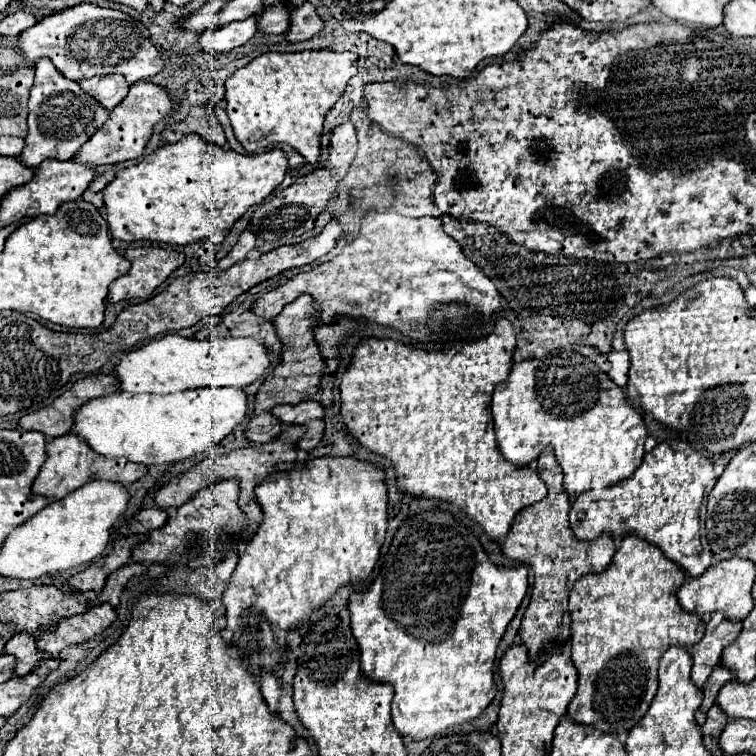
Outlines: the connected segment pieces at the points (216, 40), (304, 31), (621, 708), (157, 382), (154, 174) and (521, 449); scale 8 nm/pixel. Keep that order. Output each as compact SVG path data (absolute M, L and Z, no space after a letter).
M250 16L228 26L206 30L200 38L200 44L206 52L228 52L236 46L246 44L256 34L256 16Z
M304 2L292 14L292 28L286 32L286 38L290 42L304 42L314 38L318 32L322 32L322 28L324 28L324 20L318 16L316 6Z
M626 536L606 572L598 576L588 574L574 584L570 592L570 616L572 664L578 672L578 692L568 704L570 720L616 736L624 736L640 722L658 688L660 656L672 646L692 648L704 636L704 622L698 616L684 612L676 600L676 592L684 580L684 570L678 564L672 564L658 548L644 544L644 540L636 540L636 536Z
M166 334L160 340L152 340L146 346L122 354L114 372L120 380L120 388L126 392L152 392L172 394L180 390L200 386L248 386L258 378L264 378L272 368L272 352L258 344L256 338L184 338L178 334Z
M188 134L176 144L160 146L138 164L118 170L116 178L104 188L106 220L112 236L124 242L158 240L168 244L192 244L208 238L214 244L222 244L234 222L242 218L248 208L262 204L264 198L272 194L274 188L284 180L286 170L288 158L280 148L262 154L238 154L234 150L224 150L216 144L210 144L198 134Z
M558 348L544 358L514 364L510 376L500 382L492 396L492 418L498 450L514 466L530 466L546 446L552 446L556 460L564 472L564 492L570 500L590 492L616 486L628 480L644 458L644 442L648 438L642 416L626 402L626 394L604 374L592 360L572 348Z

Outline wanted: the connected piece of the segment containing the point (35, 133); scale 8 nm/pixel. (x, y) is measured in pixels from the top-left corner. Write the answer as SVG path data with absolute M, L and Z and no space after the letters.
M40 58L34 66L36 80L32 86L32 94L28 100L28 126L30 132L26 136L26 148L20 154L20 160L28 166L38 166L46 158L56 160L70 160L76 156L76 152L82 148L90 136L104 126L104 122L110 118L110 112L100 106L90 94L86 94L78 82L62 76L54 66L52 60Z

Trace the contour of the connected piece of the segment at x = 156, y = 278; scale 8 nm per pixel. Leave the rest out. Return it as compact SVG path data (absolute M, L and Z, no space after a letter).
M158 246L128 248L126 260L132 268L110 284L110 302L122 300L148 300L152 292L184 262L184 254L176 250L164 250Z

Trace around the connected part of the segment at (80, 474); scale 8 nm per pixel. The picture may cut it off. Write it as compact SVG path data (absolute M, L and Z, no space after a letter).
M74 432L64 434L60 438L52 438L48 444L48 458L44 462L44 466L40 468L32 490L36 494L48 496L48 498L64 498L66 494L74 492L76 488L84 486L90 480L112 480L112 482L120 482L120 484L132 484L136 480L140 480L148 468L144 464L136 464L124 458L104 458L102 454L94 452L80 436L76 436Z

